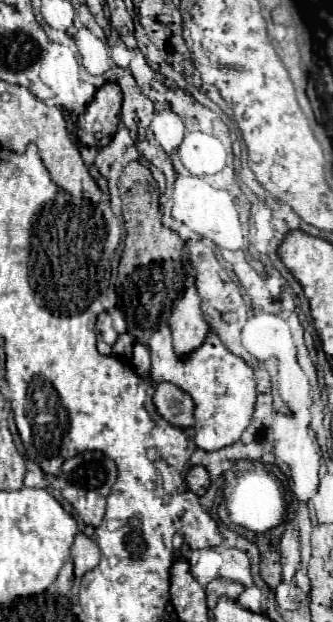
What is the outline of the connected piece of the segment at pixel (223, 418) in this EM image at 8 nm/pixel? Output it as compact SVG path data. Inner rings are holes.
M169 325L159 327L147 345L151 353L151 379L157 383L169 381L187 391L195 401L195 445L203 451L217 451L239 441L255 411L253 369L241 357L227 351L215 333L209 333L205 343L187 359L175 355Z

